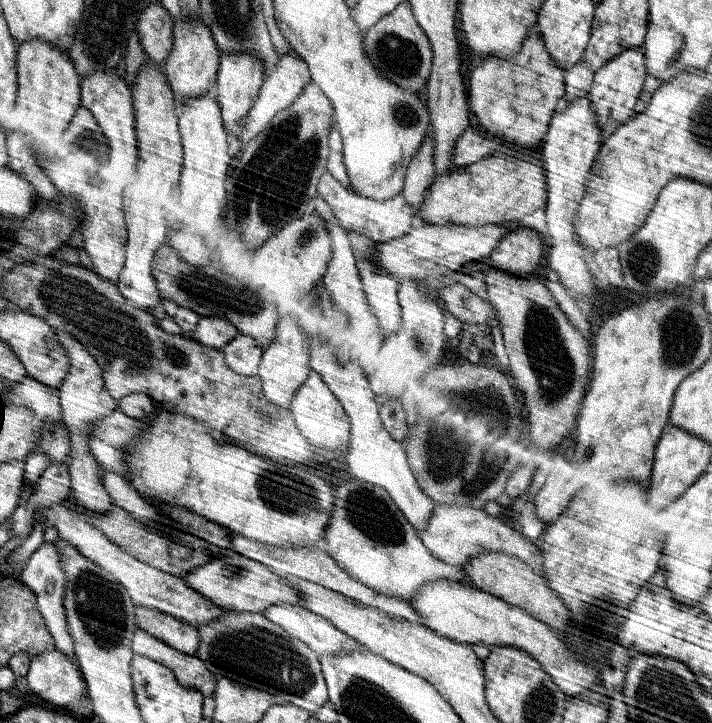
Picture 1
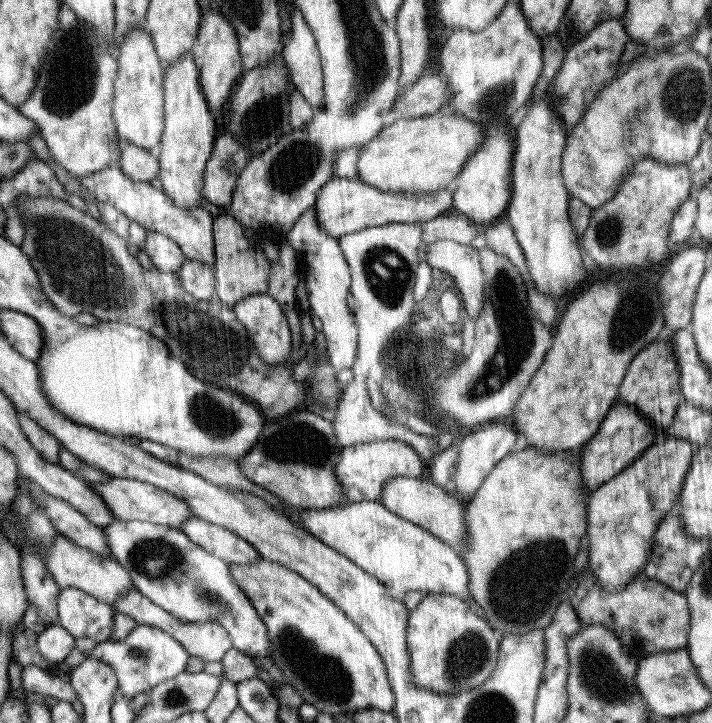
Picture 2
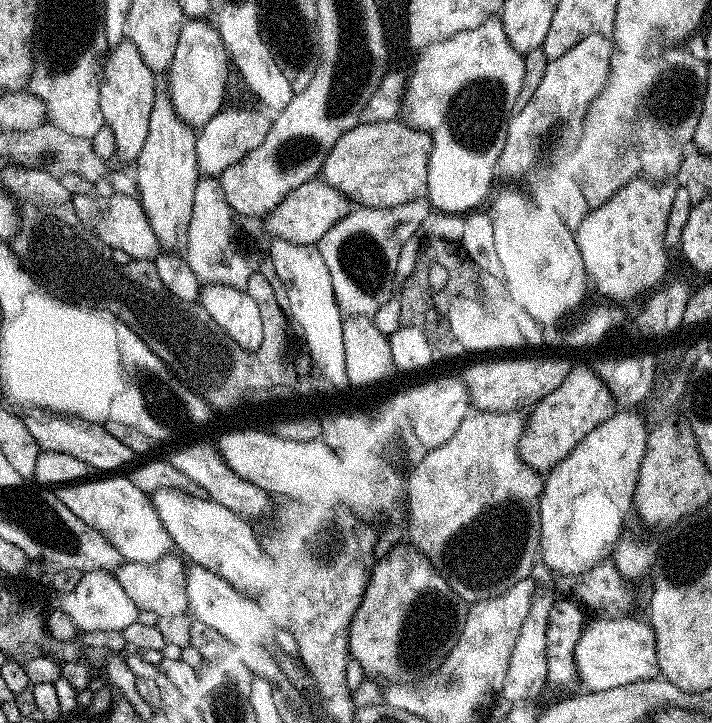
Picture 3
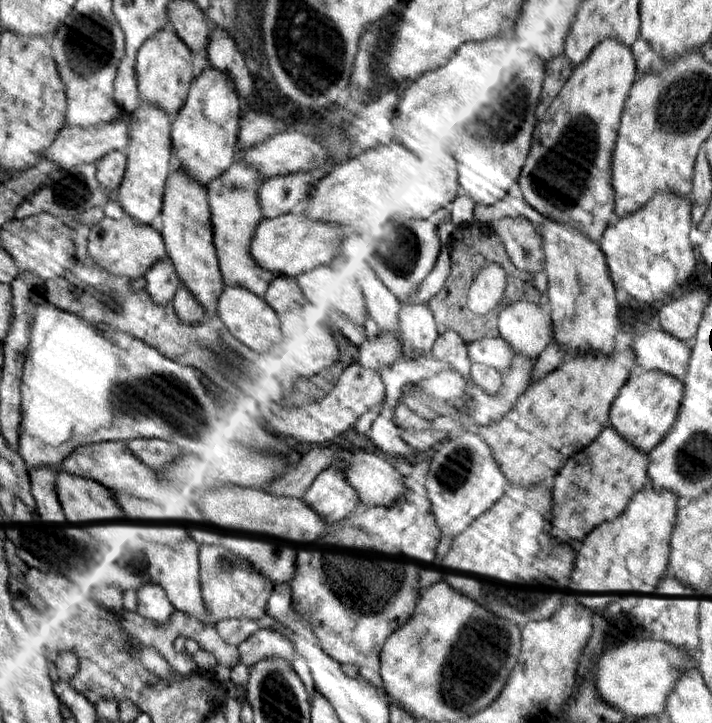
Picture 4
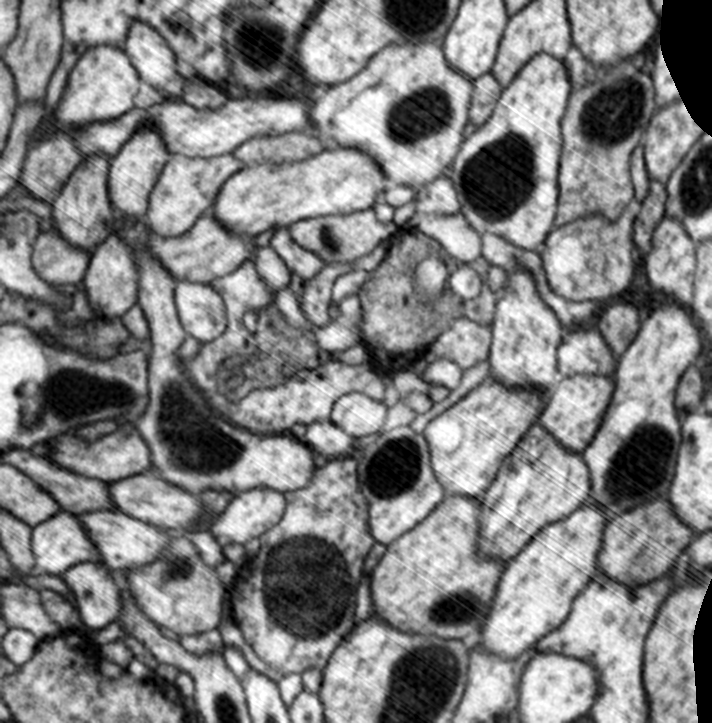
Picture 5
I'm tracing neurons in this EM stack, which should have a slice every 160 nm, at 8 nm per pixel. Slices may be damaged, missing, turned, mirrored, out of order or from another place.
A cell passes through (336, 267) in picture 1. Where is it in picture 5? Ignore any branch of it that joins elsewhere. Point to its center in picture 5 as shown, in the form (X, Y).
(270, 267)

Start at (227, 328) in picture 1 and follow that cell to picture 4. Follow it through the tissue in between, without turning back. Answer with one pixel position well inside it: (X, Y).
(123, 249)

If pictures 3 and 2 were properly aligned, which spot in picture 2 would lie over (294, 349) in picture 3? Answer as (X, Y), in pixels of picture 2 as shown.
(319, 336)

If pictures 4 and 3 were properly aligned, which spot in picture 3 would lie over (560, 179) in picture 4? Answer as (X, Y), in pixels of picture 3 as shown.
(535, 189)

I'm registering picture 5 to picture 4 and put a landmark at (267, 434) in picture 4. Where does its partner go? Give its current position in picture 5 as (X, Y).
(209, 433)

